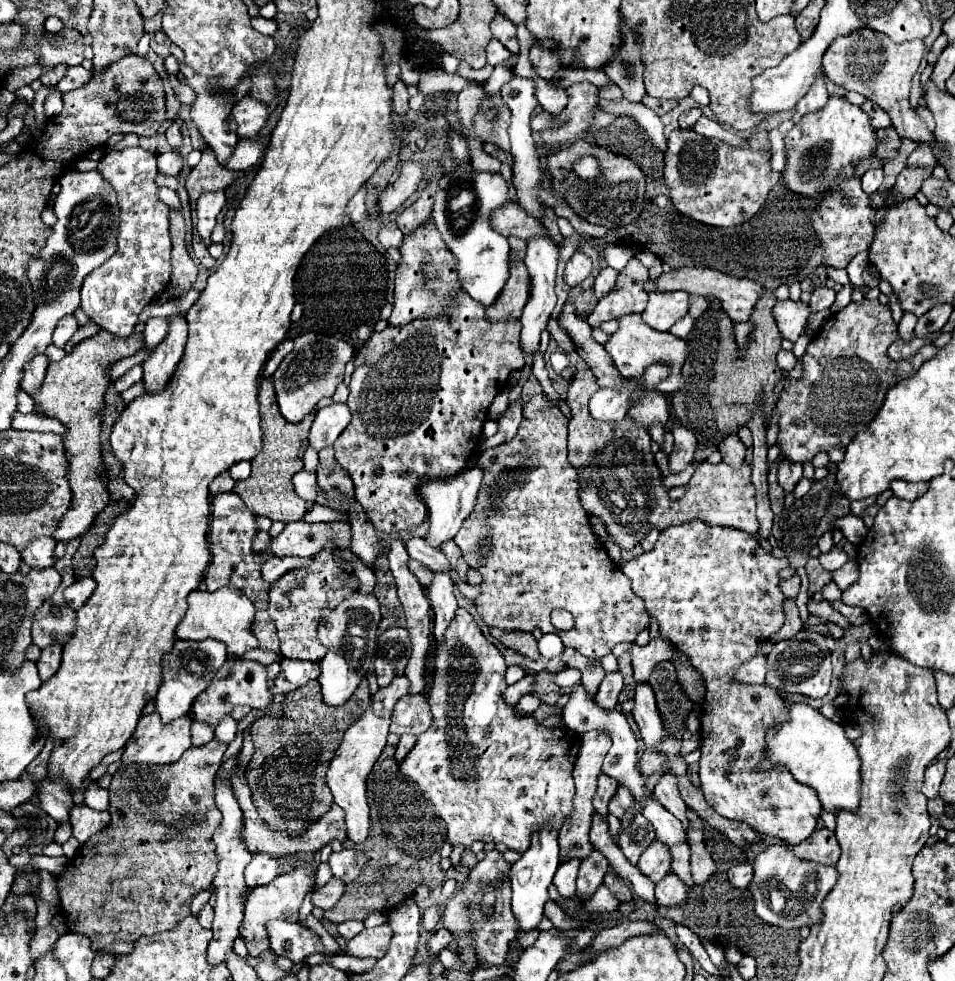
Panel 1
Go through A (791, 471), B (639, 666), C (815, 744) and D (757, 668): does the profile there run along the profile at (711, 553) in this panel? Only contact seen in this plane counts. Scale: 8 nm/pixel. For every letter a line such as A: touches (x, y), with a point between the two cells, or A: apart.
A: apart
B: touches (669, 640)
C: touches (785, 766)
D: touches (746, 683)

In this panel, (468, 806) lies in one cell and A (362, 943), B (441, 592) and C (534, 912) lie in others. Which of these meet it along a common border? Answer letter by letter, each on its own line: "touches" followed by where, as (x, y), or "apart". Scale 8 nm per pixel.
A: apart
B: touches (447, 627)
C: touches (535, 830)

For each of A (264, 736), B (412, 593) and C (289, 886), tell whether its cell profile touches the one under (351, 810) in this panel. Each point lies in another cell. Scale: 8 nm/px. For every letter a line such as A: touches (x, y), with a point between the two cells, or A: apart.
A: touches (339, 746)
B: touches (408, 682)
C: apart

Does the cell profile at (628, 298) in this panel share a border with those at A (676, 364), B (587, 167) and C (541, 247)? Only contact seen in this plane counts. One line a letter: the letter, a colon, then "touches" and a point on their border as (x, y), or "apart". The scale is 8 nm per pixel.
A: touches (629, 313)
B: apart
C: apart

